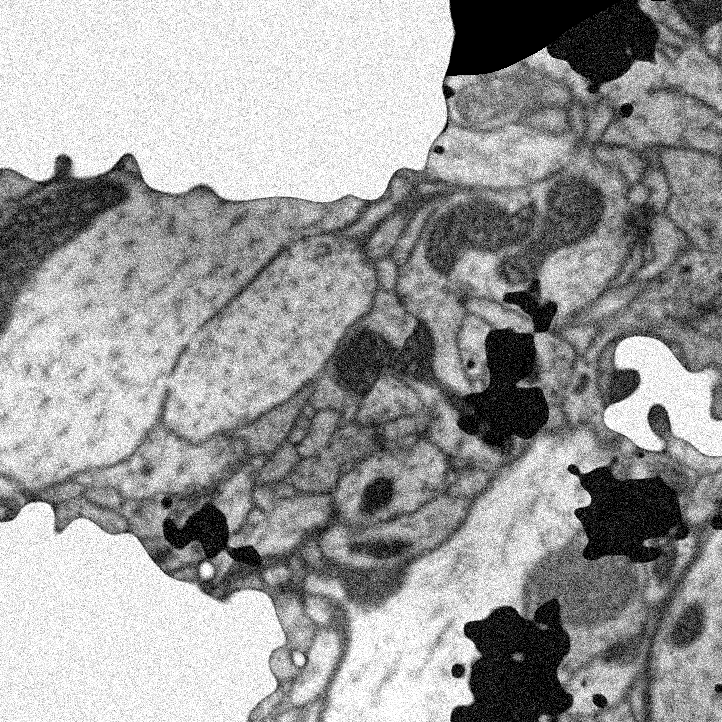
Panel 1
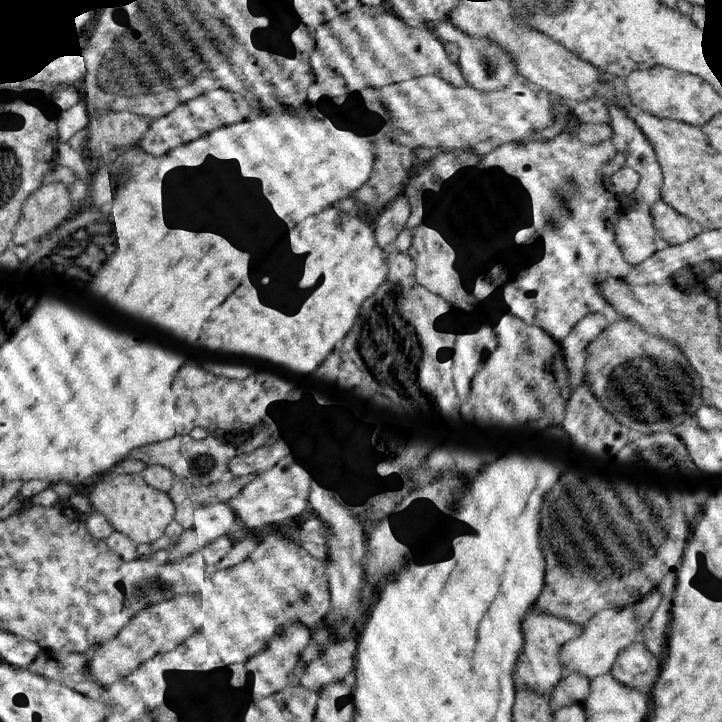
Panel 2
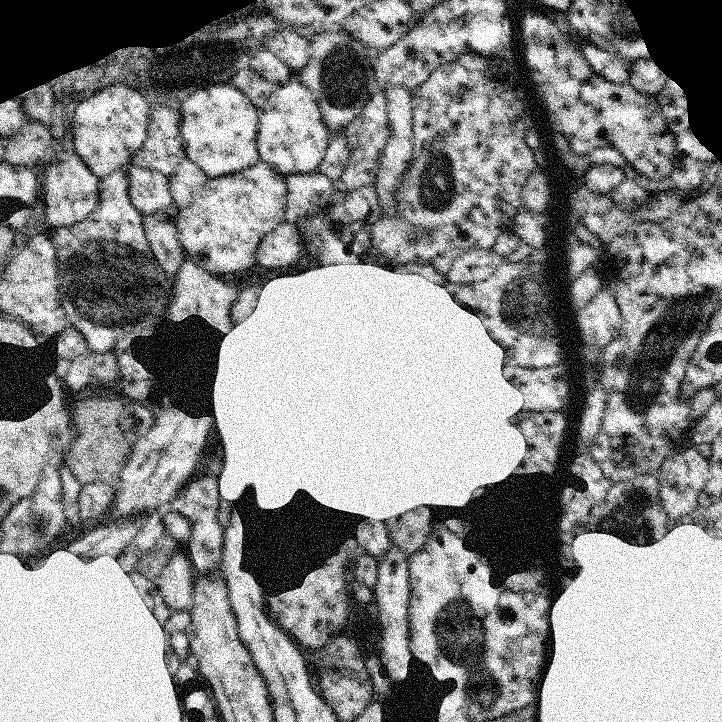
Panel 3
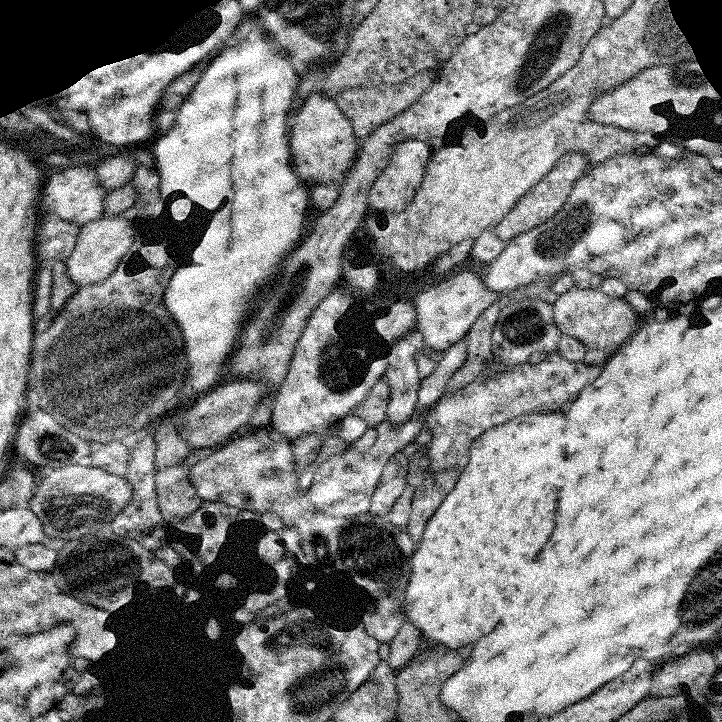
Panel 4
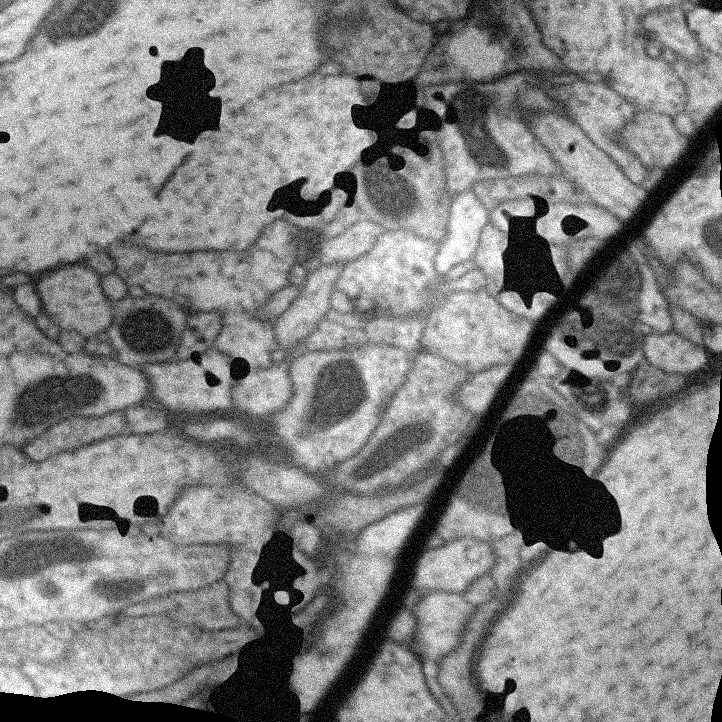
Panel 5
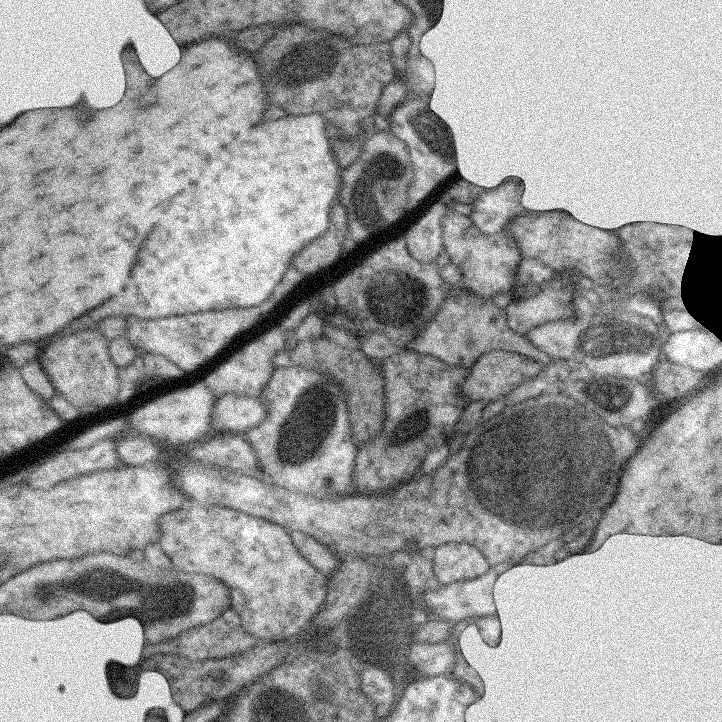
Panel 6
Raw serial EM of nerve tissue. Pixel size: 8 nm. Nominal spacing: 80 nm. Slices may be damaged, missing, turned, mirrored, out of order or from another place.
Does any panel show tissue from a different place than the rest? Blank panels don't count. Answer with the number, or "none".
3

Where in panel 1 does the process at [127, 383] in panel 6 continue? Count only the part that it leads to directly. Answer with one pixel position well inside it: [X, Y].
[147, 520]

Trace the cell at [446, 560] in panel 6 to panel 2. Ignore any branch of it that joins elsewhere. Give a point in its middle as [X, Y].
[543, 637]

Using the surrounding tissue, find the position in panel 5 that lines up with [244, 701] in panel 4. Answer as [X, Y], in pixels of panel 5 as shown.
[575, 123]

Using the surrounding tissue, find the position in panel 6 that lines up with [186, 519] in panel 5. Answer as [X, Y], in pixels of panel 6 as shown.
[188, 546]

